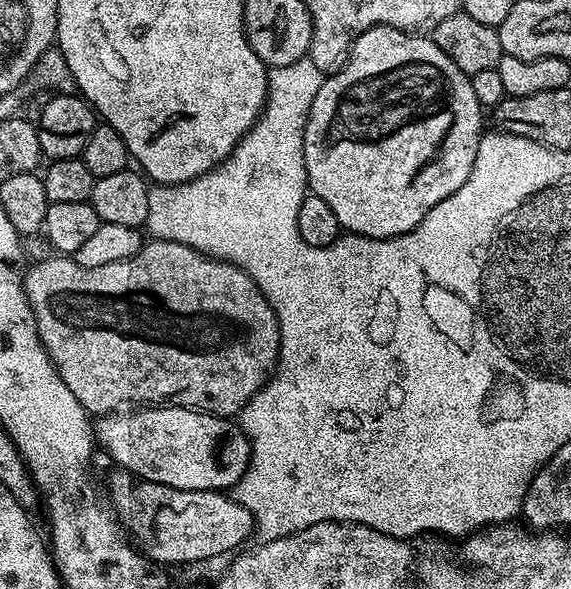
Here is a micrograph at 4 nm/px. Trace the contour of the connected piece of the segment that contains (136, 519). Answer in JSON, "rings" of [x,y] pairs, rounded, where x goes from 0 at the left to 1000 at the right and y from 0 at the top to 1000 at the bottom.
{"rings":[[[219,798],[194,805],[189,856],[242,935],[278,961],[368,954],[373,944],[422,932],[422,924],[447,902],[441,873],[394,834],[308,832],[243,815]]]}

